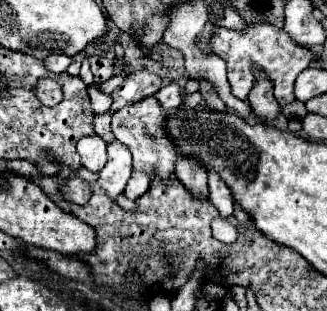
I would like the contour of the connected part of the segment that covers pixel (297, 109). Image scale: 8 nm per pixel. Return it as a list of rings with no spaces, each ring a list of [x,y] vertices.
[[[294,100],[294,102],[290,102],[290,104],[286,104],[286,106],[282,106],[282,114],[288,118],[288,120],[302,120],[308,112],[306,112],[306,108],[304,108],[304,104],[300,102],[300,100]]]

